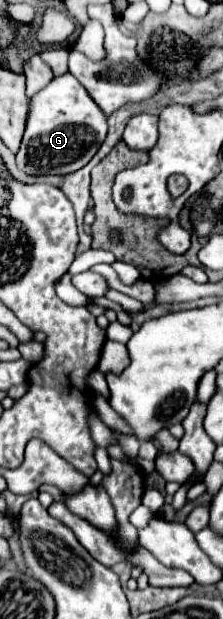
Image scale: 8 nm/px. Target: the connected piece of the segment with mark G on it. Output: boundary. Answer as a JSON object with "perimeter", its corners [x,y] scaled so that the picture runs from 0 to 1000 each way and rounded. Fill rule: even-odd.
{"perimeter":[[[323,118],[242,124],[188,147],[135,160],[117,215],[72,247],[81,273],[135,283],[296,283],[350,276],[413,257],[484,215],[475,186],[350,134]]]}

